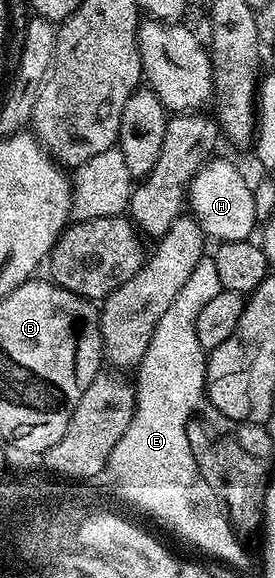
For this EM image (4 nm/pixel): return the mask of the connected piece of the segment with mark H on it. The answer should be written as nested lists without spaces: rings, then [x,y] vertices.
[[[210,159],[206,161],[204,167],[191,179],[187,190],[188,212],[197,218],[197,222],[201,224],[201,232],[205,234],[206,238],[213,240],[214,237],[214,242],[248,241],[254,236],[259,225],[253,199],[253,185],[250,182],[245,182],[244,175],[231,162],[217,160]]]

